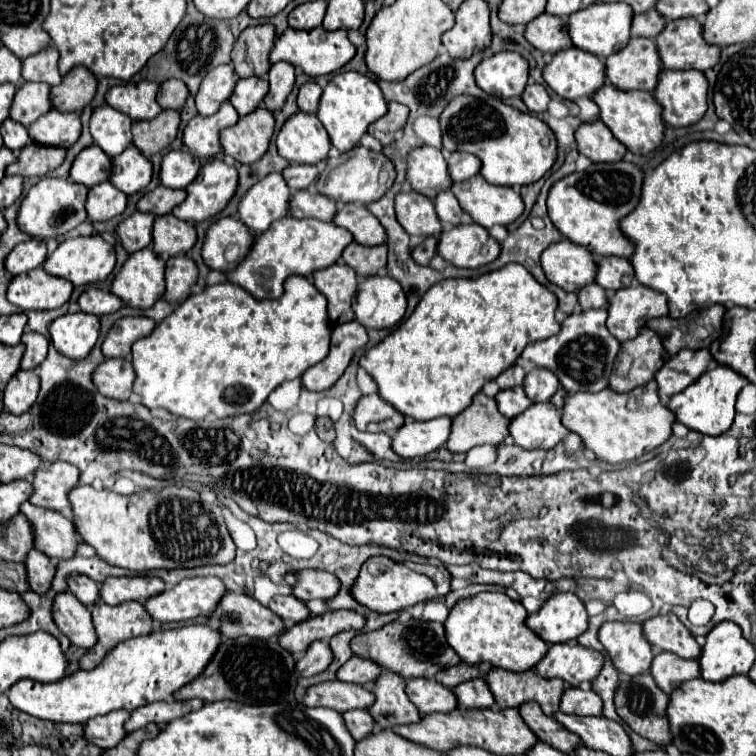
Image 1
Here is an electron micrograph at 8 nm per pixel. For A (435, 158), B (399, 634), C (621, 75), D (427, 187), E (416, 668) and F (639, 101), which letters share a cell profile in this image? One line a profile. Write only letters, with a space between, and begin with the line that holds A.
A D
B E
C
F

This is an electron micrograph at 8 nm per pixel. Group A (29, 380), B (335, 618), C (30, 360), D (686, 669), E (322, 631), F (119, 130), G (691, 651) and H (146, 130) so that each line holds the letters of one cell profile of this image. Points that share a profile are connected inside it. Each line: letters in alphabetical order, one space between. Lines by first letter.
A
B E
C
D
F
G
H

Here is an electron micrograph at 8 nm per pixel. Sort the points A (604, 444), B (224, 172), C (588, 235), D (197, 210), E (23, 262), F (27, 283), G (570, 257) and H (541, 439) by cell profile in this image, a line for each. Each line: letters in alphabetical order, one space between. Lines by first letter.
A
B D
C
E
F
G
H

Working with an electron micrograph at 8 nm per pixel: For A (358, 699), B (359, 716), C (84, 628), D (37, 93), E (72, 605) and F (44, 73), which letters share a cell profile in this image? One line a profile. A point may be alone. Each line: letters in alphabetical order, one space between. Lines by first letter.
A
B
C E
D
F

